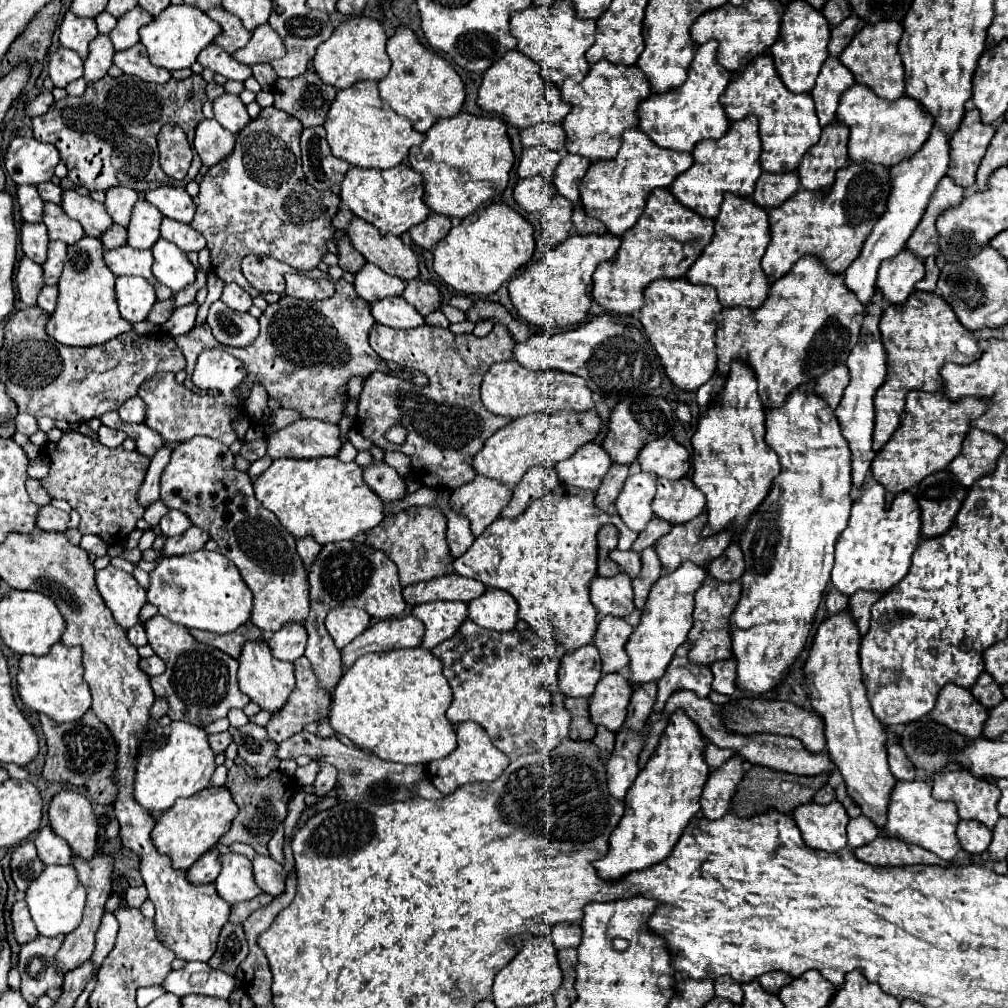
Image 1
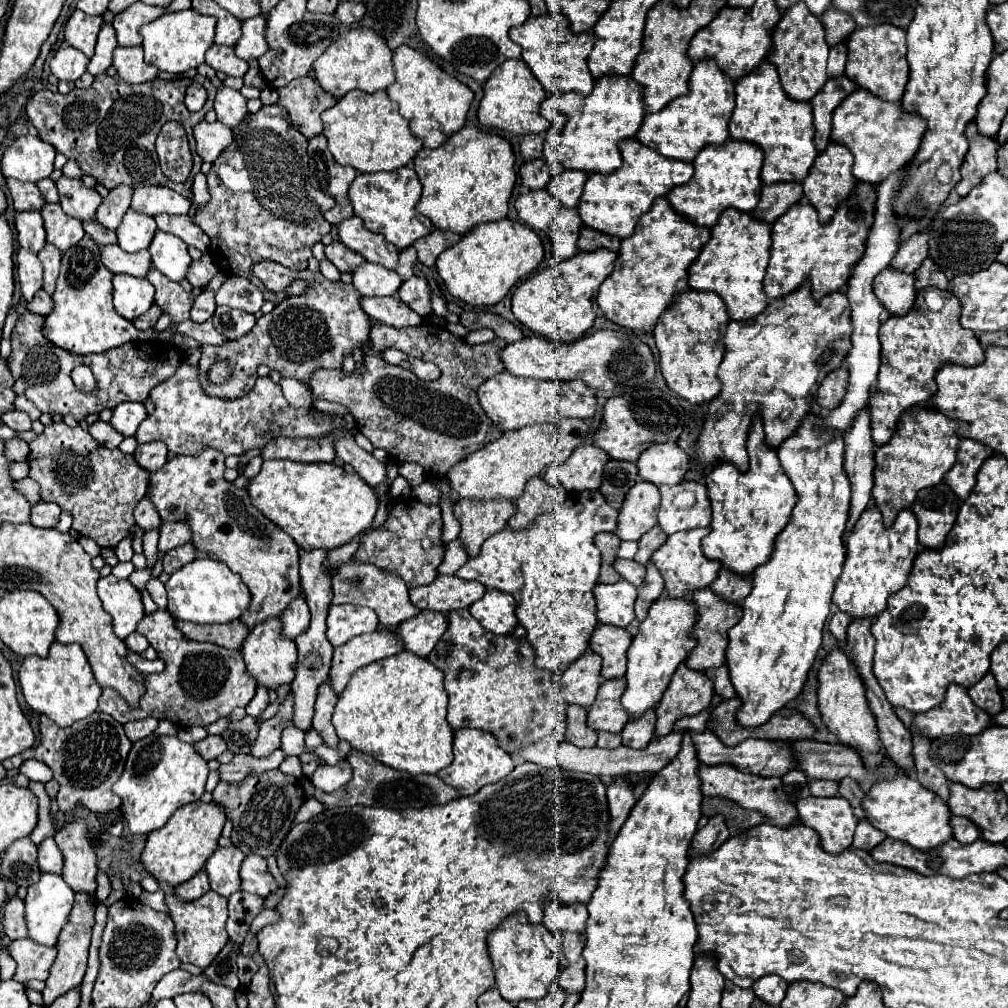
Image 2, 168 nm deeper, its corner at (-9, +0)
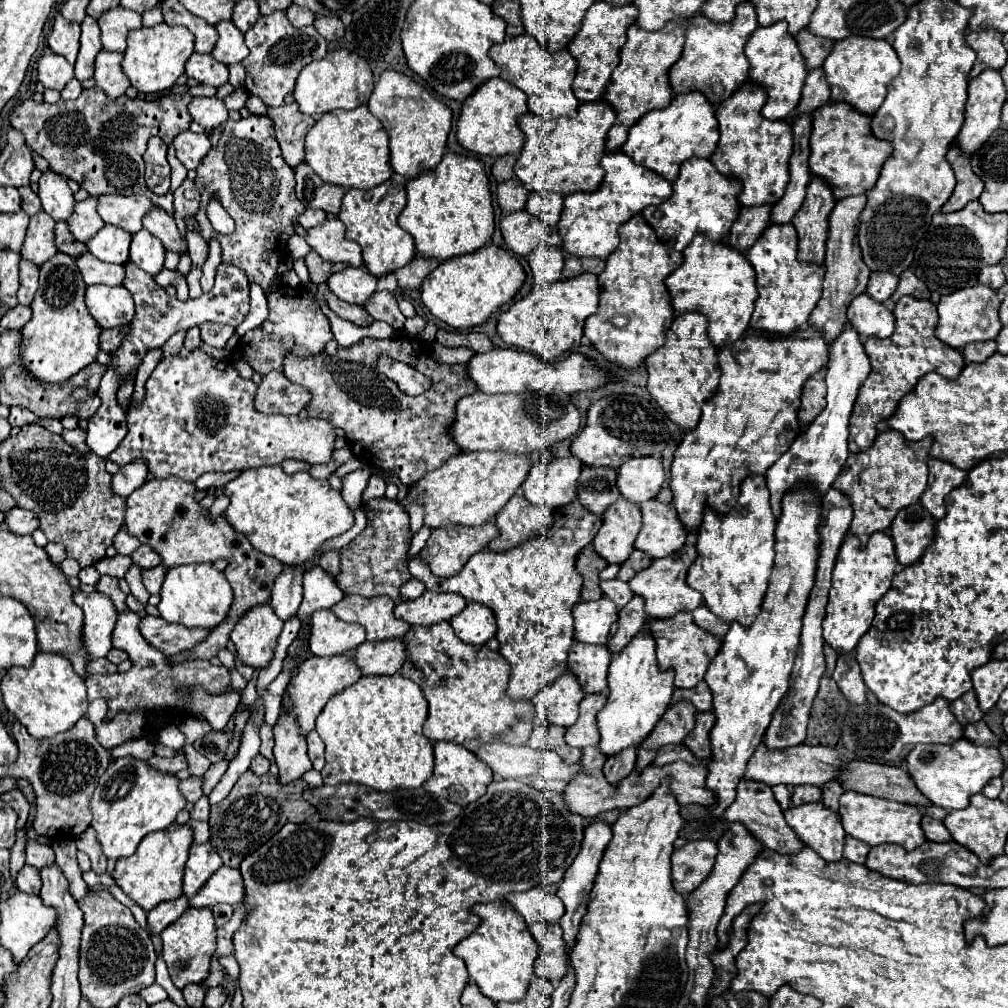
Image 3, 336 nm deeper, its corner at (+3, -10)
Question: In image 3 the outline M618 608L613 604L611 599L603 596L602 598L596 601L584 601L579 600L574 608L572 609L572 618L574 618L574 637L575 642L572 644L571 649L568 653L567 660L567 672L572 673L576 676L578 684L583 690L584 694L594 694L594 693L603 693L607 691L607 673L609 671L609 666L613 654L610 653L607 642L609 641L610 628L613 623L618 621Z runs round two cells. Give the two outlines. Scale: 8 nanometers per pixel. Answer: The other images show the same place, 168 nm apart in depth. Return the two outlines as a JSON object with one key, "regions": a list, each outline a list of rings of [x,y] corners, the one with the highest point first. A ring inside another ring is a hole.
{"regions":[[[[606,596],[588,602],[580,599],[572,609],[575,642],[607,646],[610,628],[618,621],[618,610]]],[[[574,642],[568,653],[567,672],[576,676],[584,694],[603,693],[607,691],[607,673],[613,654],[607,646]]]]}

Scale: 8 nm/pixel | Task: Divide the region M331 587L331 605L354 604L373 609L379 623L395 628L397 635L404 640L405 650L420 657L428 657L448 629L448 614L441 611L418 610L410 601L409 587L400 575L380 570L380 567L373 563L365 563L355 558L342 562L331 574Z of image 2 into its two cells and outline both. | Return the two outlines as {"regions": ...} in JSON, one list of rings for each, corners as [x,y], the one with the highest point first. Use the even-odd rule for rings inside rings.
{"regions":[[[[355,558],[342,562],[331,574],[331,587],[333,591],[331,605],[354,604],[369,607],[376,613],[379,623],[386,627],[395,628],[421,612],[410,601],[409,587],[400,575],[380,570],[380,567],[373,563],[365,563]]],[[[421,610],[418,615],[403,621],[395,632],[404,640],[404,648],[420,657],[428,657],[448,629],[448,614]]]]}

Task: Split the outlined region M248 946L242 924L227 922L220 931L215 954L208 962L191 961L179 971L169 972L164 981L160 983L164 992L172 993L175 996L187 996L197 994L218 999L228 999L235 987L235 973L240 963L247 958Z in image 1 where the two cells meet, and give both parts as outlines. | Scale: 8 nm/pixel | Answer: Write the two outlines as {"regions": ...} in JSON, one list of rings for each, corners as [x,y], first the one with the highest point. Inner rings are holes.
{"regions":[[[[227,922],[220,931],[215,954],[208,964],[211,970],[221,970],[235,977],[240,963],[247,958],[248,946],[242,924]]],[[[191,961],[179,971],[169,972],[160,983],[164,992],[175,996],[197,994],[228,999],[235,987],[235,978],[221,970],[211,970],[208,962]]]]}

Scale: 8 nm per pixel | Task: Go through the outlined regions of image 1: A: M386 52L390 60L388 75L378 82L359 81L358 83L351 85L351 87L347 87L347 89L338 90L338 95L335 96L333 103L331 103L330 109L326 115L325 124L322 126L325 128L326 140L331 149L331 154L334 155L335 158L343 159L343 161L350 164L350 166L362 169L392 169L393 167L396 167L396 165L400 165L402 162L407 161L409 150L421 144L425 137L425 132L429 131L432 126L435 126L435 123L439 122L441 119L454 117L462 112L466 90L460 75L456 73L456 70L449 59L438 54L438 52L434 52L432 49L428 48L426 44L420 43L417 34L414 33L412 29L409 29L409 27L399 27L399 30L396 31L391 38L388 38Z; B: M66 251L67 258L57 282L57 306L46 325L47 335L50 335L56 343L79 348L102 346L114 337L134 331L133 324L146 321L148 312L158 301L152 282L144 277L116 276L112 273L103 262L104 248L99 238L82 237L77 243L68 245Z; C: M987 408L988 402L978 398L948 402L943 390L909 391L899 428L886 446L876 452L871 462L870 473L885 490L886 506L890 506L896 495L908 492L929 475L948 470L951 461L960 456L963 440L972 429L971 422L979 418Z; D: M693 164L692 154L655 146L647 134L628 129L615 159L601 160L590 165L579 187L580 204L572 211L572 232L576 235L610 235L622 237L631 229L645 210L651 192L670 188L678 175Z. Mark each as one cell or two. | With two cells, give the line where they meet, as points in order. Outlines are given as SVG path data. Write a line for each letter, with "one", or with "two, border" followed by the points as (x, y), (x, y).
A: two, border (378, 82), (377, 87), (380, 97), (396, 113), (405, 117), (416, 130), (424, 133)
B: two, border (116, 276), (113, 283), (115, 305), (118, 308), (118, 312), (132, 324)
C: one
D: two, border (578, 205), (588, 215), (595, 217), (608, 231)

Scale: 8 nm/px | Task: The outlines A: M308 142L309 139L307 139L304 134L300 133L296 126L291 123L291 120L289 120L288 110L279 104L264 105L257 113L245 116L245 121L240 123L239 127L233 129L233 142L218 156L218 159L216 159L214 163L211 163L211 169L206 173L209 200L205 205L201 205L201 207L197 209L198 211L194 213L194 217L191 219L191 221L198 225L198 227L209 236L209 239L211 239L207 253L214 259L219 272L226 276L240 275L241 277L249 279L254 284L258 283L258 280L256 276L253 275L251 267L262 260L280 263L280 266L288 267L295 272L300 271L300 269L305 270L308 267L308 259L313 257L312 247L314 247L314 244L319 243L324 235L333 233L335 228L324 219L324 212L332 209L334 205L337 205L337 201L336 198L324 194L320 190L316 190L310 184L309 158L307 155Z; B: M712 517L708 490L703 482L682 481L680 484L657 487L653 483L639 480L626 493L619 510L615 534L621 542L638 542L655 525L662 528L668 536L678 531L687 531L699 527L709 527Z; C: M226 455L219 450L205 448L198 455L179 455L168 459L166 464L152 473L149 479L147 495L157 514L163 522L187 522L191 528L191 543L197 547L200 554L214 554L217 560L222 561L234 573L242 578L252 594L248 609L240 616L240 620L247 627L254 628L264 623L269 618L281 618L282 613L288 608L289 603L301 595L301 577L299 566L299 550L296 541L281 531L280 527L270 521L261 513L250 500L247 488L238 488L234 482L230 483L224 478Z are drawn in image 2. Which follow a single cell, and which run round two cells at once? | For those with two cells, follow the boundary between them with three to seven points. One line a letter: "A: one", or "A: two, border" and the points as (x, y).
A: one
B: two, border (659, 488), (660, 504), (656, 516), (657, 524)
C: one

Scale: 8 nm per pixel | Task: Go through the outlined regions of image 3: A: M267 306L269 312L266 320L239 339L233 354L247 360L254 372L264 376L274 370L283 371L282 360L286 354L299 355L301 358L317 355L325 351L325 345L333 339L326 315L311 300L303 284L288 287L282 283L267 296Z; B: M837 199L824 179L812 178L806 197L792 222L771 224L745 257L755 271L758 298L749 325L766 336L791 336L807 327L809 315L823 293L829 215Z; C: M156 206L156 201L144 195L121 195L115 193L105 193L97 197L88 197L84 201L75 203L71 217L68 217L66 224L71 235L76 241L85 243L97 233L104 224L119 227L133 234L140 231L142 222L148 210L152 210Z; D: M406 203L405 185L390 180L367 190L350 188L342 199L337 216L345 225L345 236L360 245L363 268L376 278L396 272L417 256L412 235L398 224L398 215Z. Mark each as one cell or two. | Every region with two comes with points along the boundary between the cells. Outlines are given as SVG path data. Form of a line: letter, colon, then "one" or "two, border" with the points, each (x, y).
A: one
B: two, border (791, 223), (797, 235), (796, 255), (804, 262), (822, 266)
C: two, border (97, 197), (95, 210), (105, 223)
D: one

